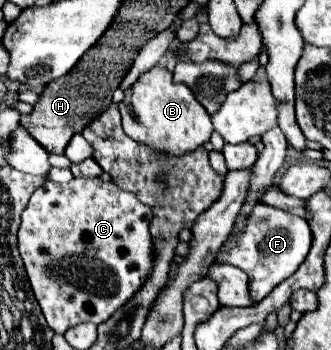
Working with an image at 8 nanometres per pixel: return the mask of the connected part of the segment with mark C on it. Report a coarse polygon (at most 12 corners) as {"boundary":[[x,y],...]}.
{"boundary":[[47,180],[19,252],[49,328],[113,316],[153,272],[137,196]]}

